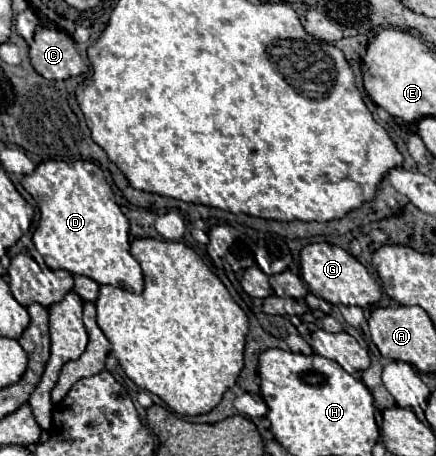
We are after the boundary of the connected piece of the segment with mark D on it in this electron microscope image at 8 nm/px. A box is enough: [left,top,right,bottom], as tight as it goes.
[21,161,143,293]

